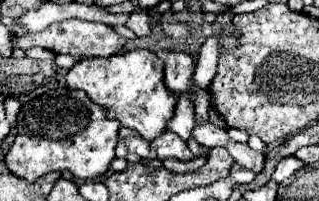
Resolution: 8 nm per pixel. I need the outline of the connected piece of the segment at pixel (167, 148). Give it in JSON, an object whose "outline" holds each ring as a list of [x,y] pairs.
{"outline":[[[165,131],[161,137],[153,139],[151,145],[153,145],[153,151],[157,153],[157,157],[159,157],[161,161],[163,161],[165,157],[177,157],[177,159],[181,159],[181,161],[189,161],[189,159],[195,157],[195,155],[189,151],[187,143],[185,143],[177,133],[173,133],[173,131]]]}

